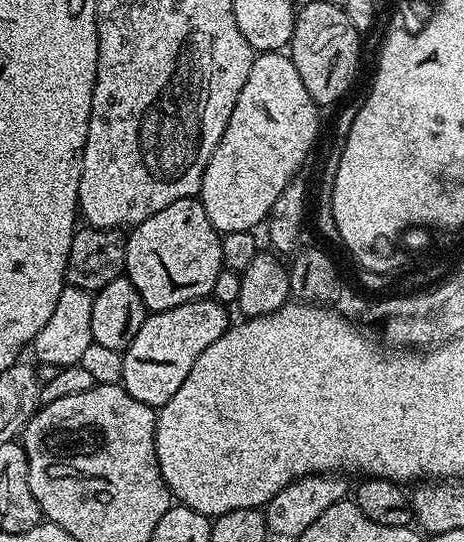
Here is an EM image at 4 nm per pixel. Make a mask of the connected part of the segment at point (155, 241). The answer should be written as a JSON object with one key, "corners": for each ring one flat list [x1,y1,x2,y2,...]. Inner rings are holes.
{"corners":[[192,196,179,198,179,202,163,206,159,214,151,214,128,233,125,241,124,275,139,289,139,298,150,313,206,299,221,271,221,236,200,199]]}

